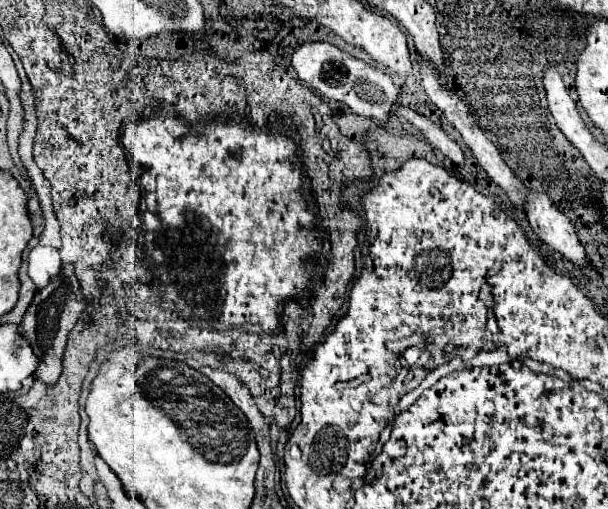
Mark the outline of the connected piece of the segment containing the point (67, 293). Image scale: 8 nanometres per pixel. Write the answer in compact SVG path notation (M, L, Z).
M63 267L59 271L59 275L55 279L51 279L51 283L47 287L43 287L41 291L35 293L35 297L23 317L23 323L19 325L19 333L27 339L33 353L41 357L33 377L37 381L45 383L47 387L53 387L61 375L61 361L63 361L63 349L67 343L67 335L73 329L73 325L77 323L83 307L85 307L85 299L79 293L79 283L73 275L73 267Z

